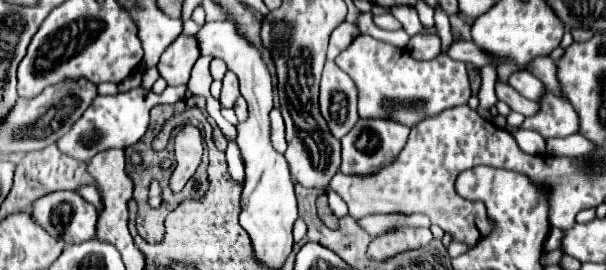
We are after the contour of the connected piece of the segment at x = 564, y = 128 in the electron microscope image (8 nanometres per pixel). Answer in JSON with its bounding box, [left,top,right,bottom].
[506,89,578,139]

